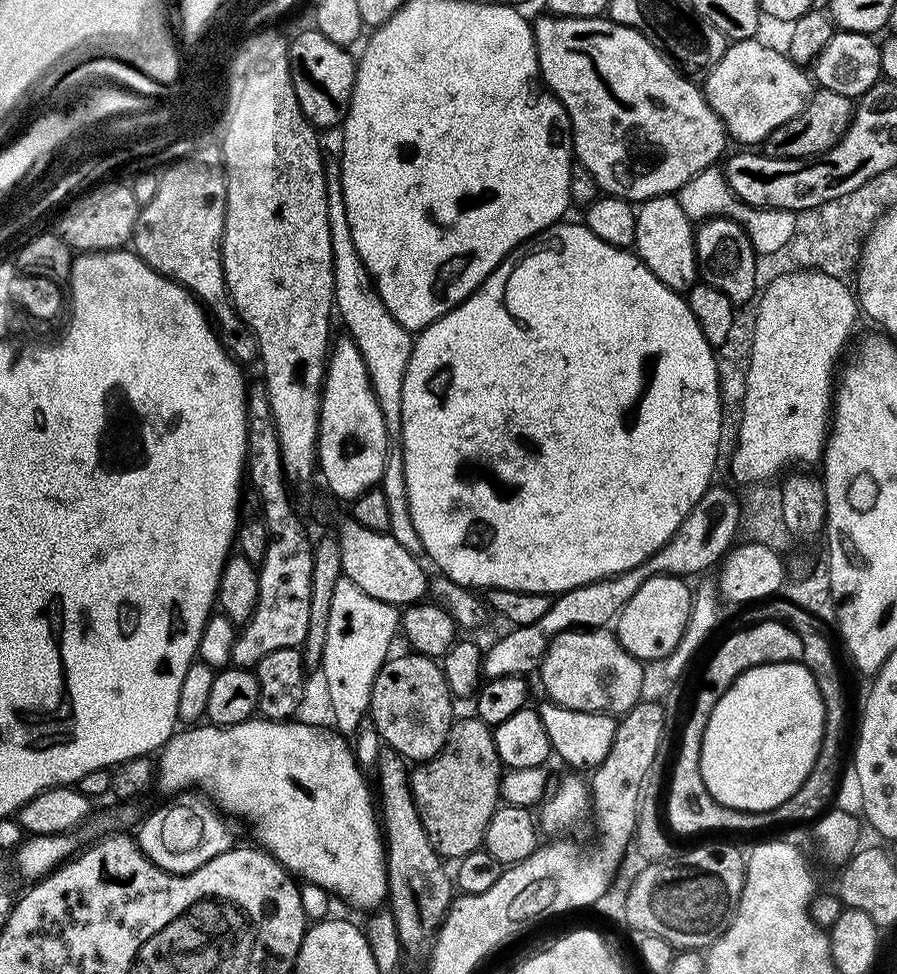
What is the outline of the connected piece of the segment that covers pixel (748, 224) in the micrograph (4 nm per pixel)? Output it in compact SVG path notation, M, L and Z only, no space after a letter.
M716 166L706 169L705 172L699 172L693 180L683 184L678 199L682 210L686 210L686 214L693 222L710 220L713 216L728 216L731 220L737 220L739 224L744 225L757 256L774 254L794 237L797 213L777 208L752 208L744 204L737 196L732 195L723 171Z

